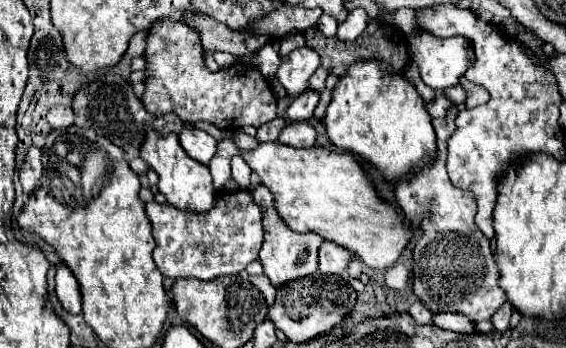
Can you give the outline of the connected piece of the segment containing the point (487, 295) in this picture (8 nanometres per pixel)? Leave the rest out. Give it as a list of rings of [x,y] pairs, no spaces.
[[[450,106],[446,116],[432,120],[438,136],[438,158],[430,168],[416,172],[412,180],[398,182],[396,202],[402,208],[404,220],[418,226],[422,232],[412,250],[412,290],[416,298],[434,314],[458,312],[476,324],[490,320],[506,302],[506,294],[498,286],[498,268],[490,240],[474,224],[474,200],[470,200],[466,192],[458,192],[446,172],[446,140],[454,134],[456,116],[458,108]]]

